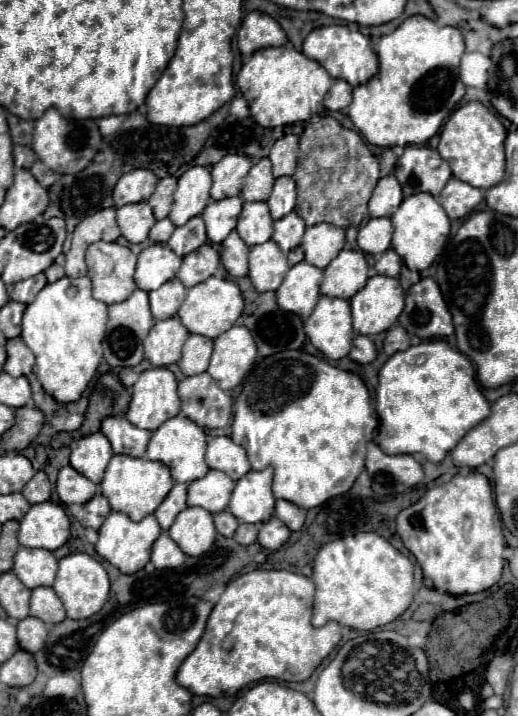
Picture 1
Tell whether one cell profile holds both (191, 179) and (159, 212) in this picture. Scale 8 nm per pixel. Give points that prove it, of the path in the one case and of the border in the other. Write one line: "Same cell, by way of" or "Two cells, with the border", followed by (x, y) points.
Two cells, with the border (168, 217), (168, 214), (170, 213), (173, 204), (173, 195), (177, 188), (177, 179)

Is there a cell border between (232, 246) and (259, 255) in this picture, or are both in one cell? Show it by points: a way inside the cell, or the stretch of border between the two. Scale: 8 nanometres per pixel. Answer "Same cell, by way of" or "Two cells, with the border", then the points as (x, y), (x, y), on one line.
Two cells, with the border (247, 277), (249, 272), (248, 258), (250, 247)

